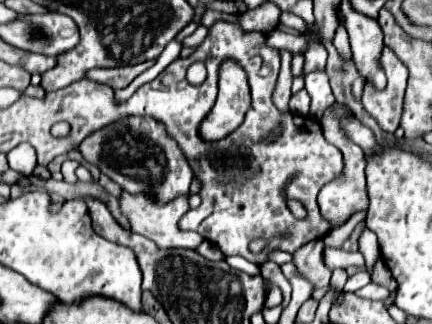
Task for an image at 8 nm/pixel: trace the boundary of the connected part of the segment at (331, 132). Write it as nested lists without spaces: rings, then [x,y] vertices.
[[[328,106],[320,118],[320,124],[322,124],[322,130],[324,130],[324,136],[336,146],[342,150],[344,154],[344,176],[340,180],[334,180],[330,184],[326,184],[320,194],[318,194],[318,204],[320,204],[320,210],[324,212],[324,216],[328,220],[332,220],[334,224],[344,224],[354,212],[358,210],[366,210],[368,208],[368,200],[366,200],[366,178],[364,178],[364,168],[366,168],[366,158],[364,158],[364,152],[344,134],[344,130],[340,128],[340,120],[334,118],[334,112],[332,112],[334,106]]]

